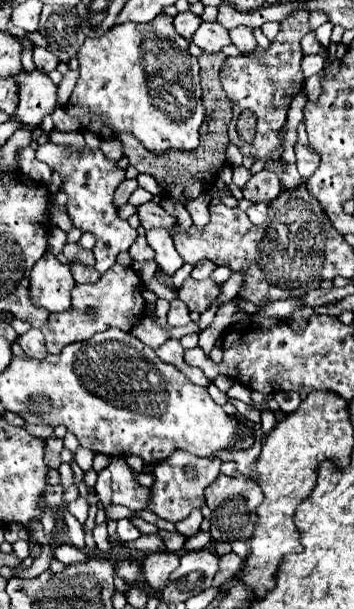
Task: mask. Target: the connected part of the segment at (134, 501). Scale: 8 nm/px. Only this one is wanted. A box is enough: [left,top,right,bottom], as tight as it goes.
[107,459,149,511]

